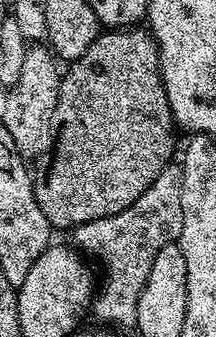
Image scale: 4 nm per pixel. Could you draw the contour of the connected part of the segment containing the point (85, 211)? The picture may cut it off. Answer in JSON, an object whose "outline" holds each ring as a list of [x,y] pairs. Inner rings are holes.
{"outline":[[[140,26],[102,30],[91,45],[91,49],[87,49],[87,53],[83,53],[83,57],[72,60],[66,67],[69,68],[64,68],[61,76],[59,97],[51,120],[53,145],[47,158],[40,164],[42,167],[38,171],[32,172],[35,201],[39,205],[39,209],[43,209],[43,217],[47,217],[49,226],[53,229],[57,229],[57,227],[72,229],[87,221],[99,221],[103,217],[111,217],[115,213],[127,209],[127,205],[139,201],[139,197],[143,197],[143,193],[147,193],[147,189],[155,181],[155,177],[159,177],[159,173],[163,173],[166,165],[174,162],[175,159],[175,155],[173,155],[173,131],[175,132],[173,114],[167,101],[167,89],[163,89],[161,66],[157,56],[157,43],[148,30],[142,29]]]}

